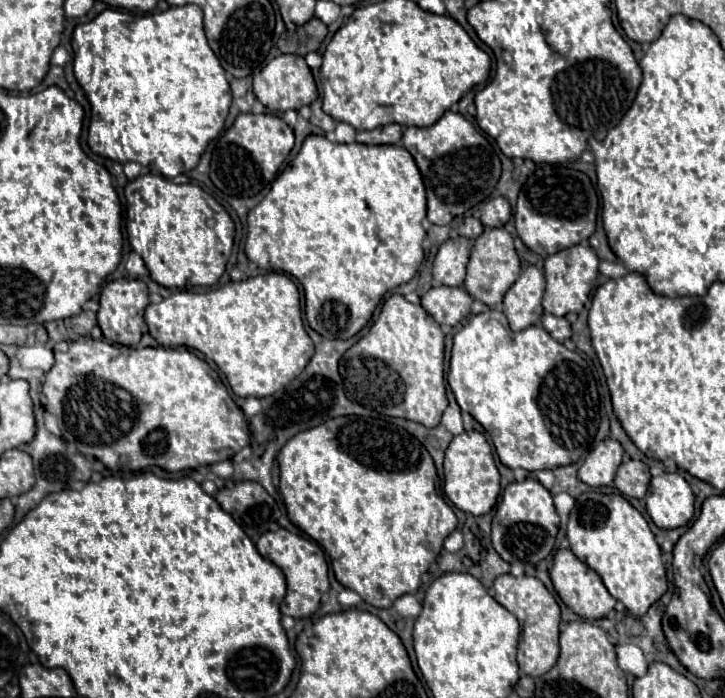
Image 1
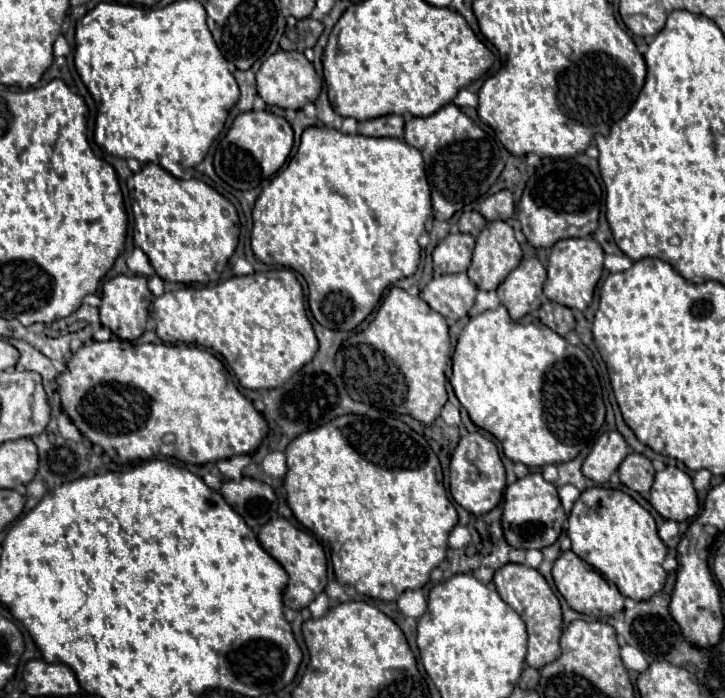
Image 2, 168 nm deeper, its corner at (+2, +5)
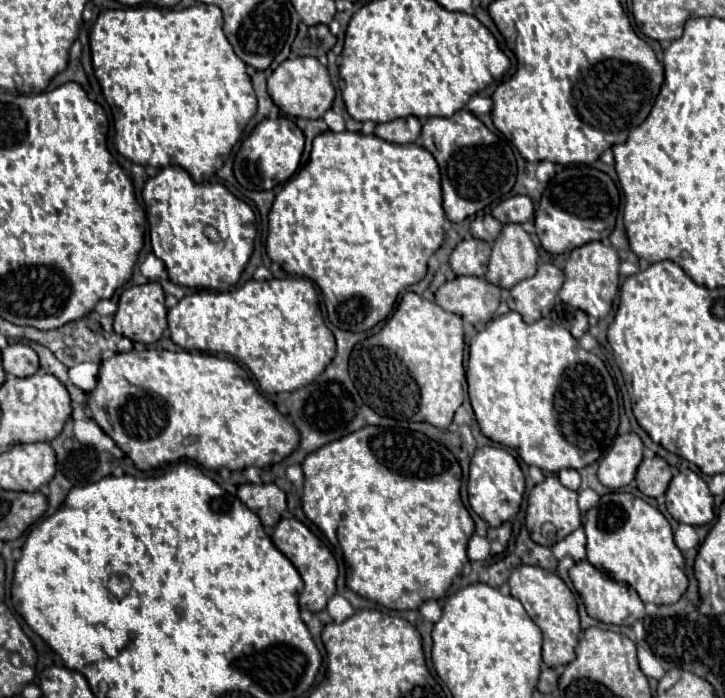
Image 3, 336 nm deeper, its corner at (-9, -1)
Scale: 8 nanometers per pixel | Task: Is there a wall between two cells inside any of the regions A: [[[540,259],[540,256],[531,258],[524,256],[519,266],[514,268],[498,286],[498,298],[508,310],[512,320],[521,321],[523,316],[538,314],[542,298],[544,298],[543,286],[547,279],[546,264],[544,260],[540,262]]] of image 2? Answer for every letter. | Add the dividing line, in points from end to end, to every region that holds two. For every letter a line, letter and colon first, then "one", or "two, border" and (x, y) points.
A: one

